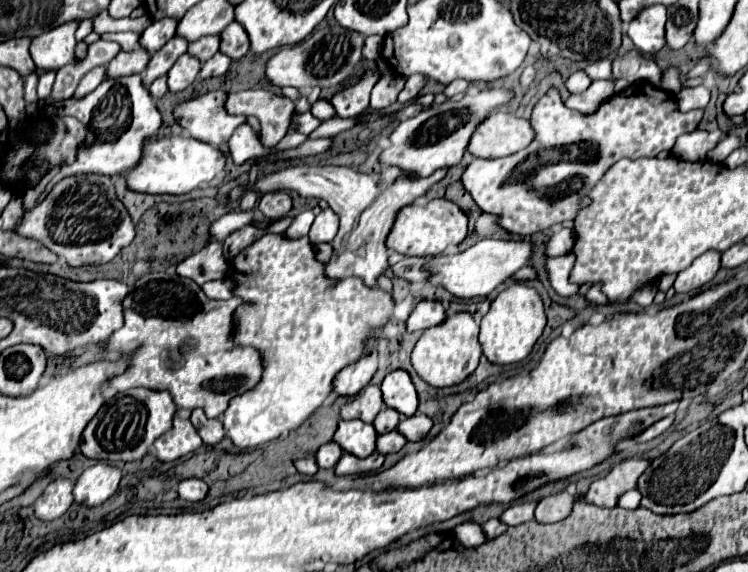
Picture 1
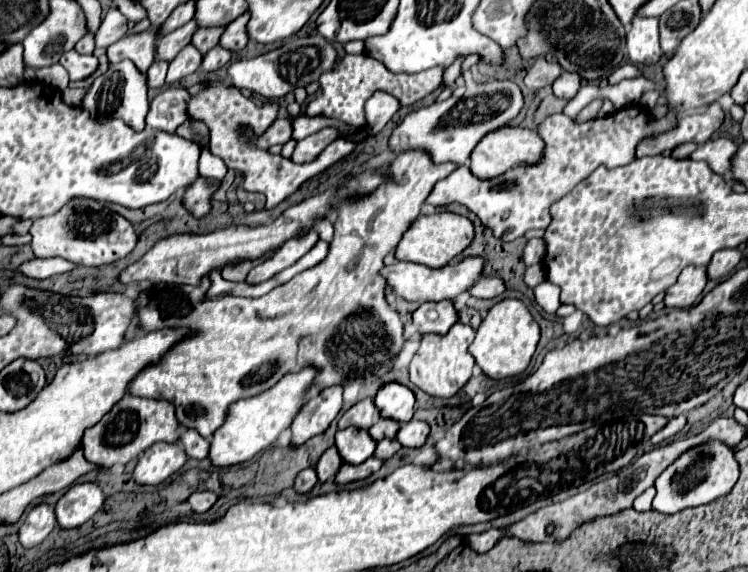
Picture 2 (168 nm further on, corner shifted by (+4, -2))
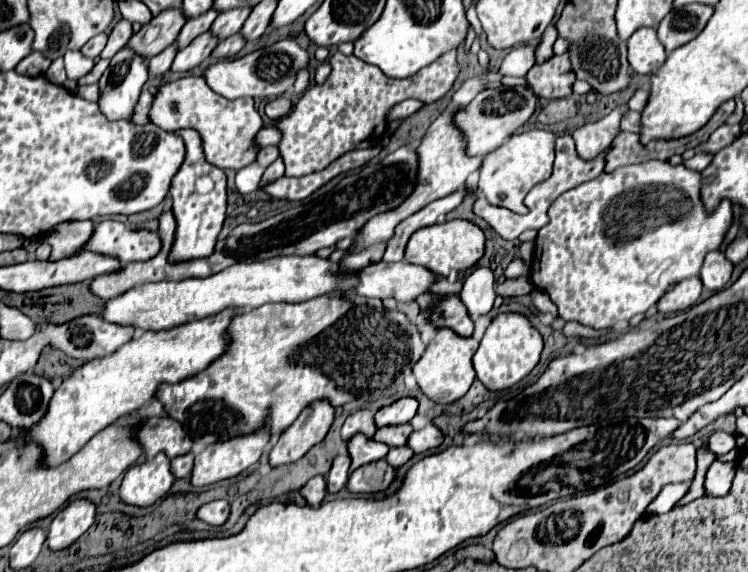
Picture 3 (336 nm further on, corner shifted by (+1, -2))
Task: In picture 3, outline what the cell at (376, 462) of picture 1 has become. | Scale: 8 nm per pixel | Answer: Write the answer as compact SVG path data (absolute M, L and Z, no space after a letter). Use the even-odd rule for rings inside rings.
M379 460L355 470L349 478L347 488L355 494L377 494L387 490L393 480L395 480L395 468L389 466L385 460Z

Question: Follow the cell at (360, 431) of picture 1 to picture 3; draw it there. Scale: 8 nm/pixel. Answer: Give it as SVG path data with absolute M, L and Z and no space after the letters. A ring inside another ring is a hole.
M357 434L355 438L351 438L351 442L347 442L347 448L351 456L351 470L357 470L359 466L375 462L375 460L381 460L389 452L387 444L369 440L363 434Z

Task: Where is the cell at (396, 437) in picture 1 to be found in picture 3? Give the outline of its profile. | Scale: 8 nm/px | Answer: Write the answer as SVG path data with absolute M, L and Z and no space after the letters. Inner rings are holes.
M401 446L401 448L391 448L385 460L387 460L393 468L399 468L399 466L403 466L407 460L411 460L411 456L413 456L413 450L411 450L409 446Z

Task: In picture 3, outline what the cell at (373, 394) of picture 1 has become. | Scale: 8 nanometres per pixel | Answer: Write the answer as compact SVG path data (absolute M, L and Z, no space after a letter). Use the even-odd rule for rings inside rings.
M357 410L345 420L345 424L341 428L341 438L343 438L343 442L349 442L355 434L365 434L367 438L373 438L375 432L377 432L377 428L373 422L373 412Z

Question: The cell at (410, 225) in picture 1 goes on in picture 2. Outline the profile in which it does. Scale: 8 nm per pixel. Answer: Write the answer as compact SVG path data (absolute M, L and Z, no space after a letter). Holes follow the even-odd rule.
M434 212L434 214L420 214L410 228L404 232L402 240L396 246L396 258L418 262L430 268L446 266L456 254L460 254L466 246L470 246L474 238L474 226L466 216L454 214L454 212Z

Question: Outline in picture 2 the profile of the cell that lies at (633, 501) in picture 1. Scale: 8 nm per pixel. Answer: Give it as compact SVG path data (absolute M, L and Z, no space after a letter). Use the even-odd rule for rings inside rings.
M648 488L644 494L640 494L640 496L634 500L632 508L634 508L634 510L638 510L638 512L650 510L650 504L652 504L652 498L654 498L654 494L656 494L656 490L654 490L654 488Z

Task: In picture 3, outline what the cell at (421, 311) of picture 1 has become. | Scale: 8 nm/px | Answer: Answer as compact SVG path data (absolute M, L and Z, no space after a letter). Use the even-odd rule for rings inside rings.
M421 294L415 300L421 308L433 306L431 324L437 328L451 328L459 336L473 334L473 320L467 314L465 304L457 296L437 296L437 294Z

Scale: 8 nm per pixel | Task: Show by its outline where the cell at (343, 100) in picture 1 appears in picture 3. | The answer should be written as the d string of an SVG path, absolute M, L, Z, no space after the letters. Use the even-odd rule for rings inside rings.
M455 50L441 54L435 62L409 78L389 78L379 68L365 64L357 56L345 56L341 52L331 54L329 64L333 66L329 78L323 84L309 86L297 106L273 122L273 126L281 132L277 148L285 162L285 176L299 178L321 172L345 152L379 144L387 130L387 114L395 104L407 98L415 98L425 104L435 102L451 90L459 74Z

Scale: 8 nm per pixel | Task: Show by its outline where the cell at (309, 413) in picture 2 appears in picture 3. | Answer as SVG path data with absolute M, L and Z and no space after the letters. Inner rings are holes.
M313 402L311 408L313 408L313 412L309 418L299 416L285 430L285 434L281 434L281 438L277 440L275 448L269 454L269 466L271 468L297 462L315 444L319 444L325 438L325 434L333 422L335 410L331 410L331 406L327 406L325 402Z

